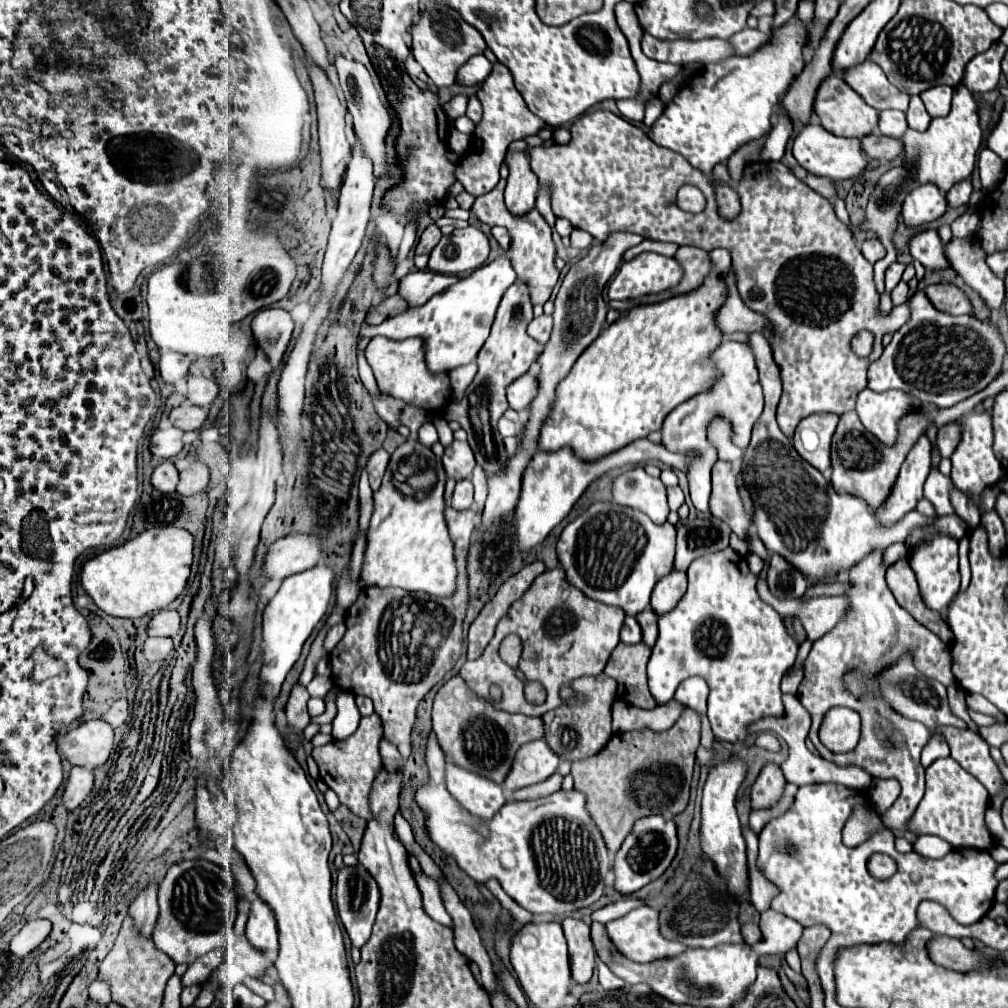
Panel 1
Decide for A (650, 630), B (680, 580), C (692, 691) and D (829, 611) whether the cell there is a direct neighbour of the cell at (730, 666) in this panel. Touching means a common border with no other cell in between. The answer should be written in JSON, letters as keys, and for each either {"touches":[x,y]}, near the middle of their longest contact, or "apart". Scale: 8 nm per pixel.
{"A":{"touches":[658,632]},"B":{"touches":[680,598]},"C":{"touches":[705,682]},"D":{"touches":[767,602]}}

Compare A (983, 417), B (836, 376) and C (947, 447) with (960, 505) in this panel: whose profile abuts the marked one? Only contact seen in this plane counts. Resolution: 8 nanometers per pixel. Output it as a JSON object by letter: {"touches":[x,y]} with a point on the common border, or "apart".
{"A":{"touches":[969,498]},"B":"apart","C":"apart"}

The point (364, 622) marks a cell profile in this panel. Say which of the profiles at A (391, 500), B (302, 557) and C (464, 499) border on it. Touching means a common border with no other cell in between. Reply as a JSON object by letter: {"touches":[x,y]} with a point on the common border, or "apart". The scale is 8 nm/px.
{"A":{"touches":[423,591]},"B":"apart","C":{"touches":[458,509]}}

